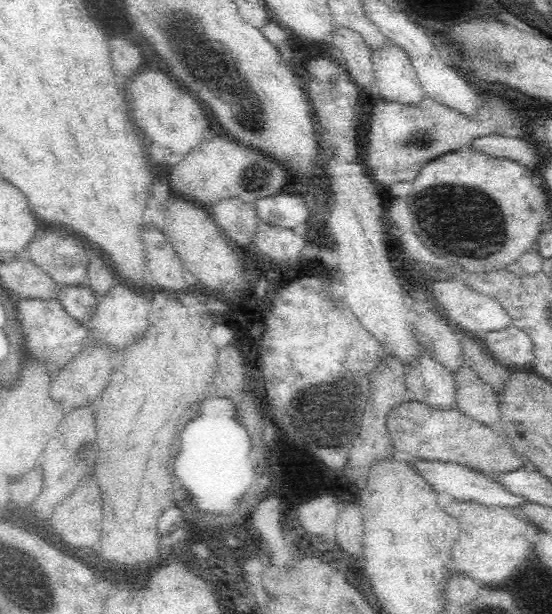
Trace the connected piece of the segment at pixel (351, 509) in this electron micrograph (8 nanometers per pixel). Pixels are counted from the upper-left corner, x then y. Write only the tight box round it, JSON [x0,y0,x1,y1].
[336,502,364,554]

